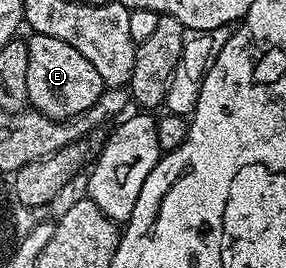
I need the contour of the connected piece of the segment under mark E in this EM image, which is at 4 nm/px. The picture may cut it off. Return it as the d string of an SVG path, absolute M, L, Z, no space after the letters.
M32 33L26 42L29 47L26 91L28 105L35 112L46 115L51 121L68 121L74 115L82 115L86 107L94 107L106 86L86 55L74 51L74 47L62 39L41 33Z

